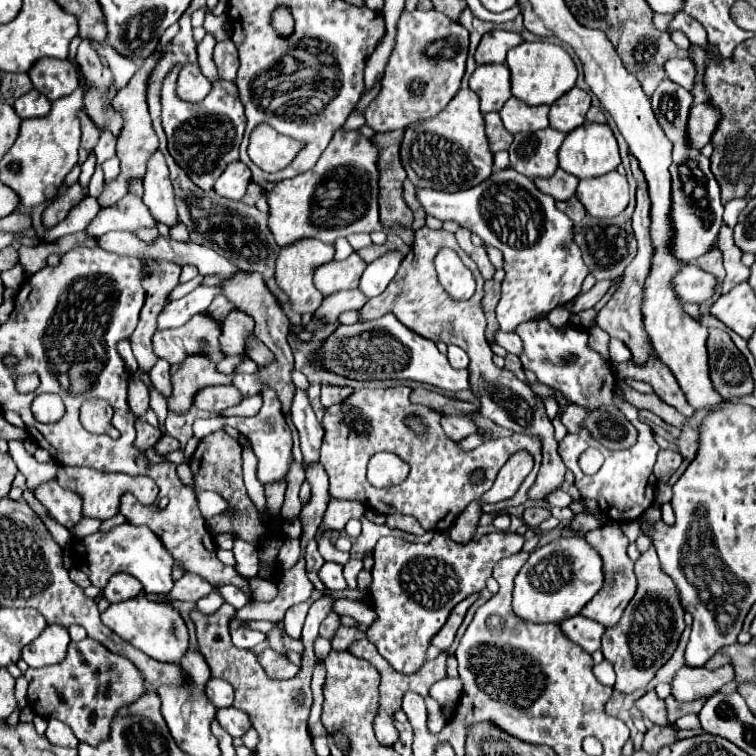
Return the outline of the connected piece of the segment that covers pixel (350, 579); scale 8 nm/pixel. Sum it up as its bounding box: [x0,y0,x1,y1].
[344,559,362,589]

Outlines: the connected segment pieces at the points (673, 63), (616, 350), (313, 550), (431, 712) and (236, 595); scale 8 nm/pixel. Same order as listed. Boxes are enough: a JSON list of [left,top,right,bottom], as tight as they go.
[[666,59,694,89],[610,339,632,363],[304,539,324,593],[424,695,446,733],[223,585,249,609]]

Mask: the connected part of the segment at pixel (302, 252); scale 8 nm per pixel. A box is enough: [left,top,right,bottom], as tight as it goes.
[276,239,334,313]

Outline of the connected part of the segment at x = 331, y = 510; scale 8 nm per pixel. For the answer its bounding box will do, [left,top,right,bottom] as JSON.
[322,499,364,529]

